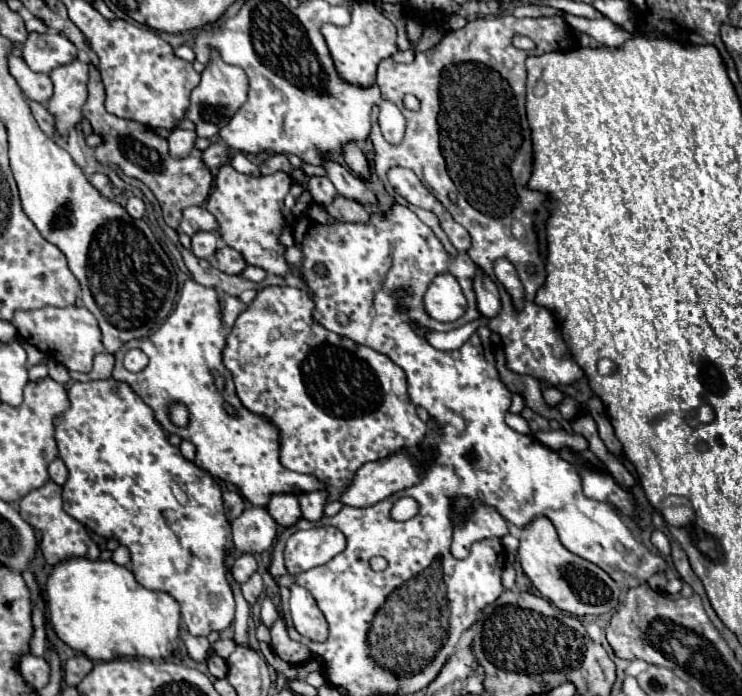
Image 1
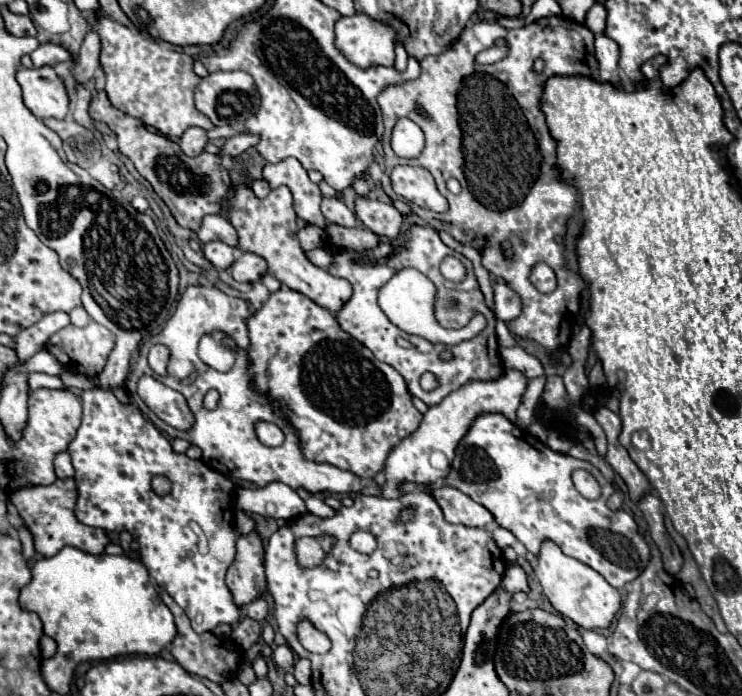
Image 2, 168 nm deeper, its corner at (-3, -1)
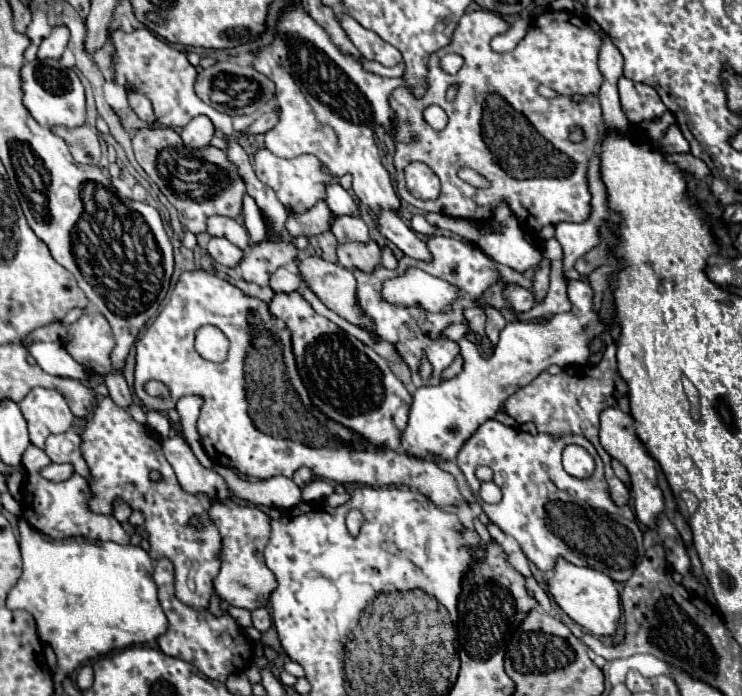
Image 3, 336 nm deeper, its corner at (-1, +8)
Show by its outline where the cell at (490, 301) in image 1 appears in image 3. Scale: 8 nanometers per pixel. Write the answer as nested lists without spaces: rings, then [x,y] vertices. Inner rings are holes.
[[[505,284],[503,286],[503,298],[517,312],[527,312],[533,306],[533,302],[535,302],[533,294],[529,290],[521,288],[519,284]]]

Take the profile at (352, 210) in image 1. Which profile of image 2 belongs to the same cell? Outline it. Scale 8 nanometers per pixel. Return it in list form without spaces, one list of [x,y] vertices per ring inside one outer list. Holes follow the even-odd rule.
[[[327,225],[325,233],[331,245],[345,249],[345,251],[367,251],[379,245],[379,237],[363,225],[353,227],[353,229],[345,229],[339,225]]]

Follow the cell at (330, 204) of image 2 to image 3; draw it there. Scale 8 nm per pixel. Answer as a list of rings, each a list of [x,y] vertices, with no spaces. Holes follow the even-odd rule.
[[[333,216],[333,226],[331,232],[335,234],[337,242],[349,242],[349,240],[359,240],[359,242],[369,242],[369,232],[367,224],[359,216]]]

